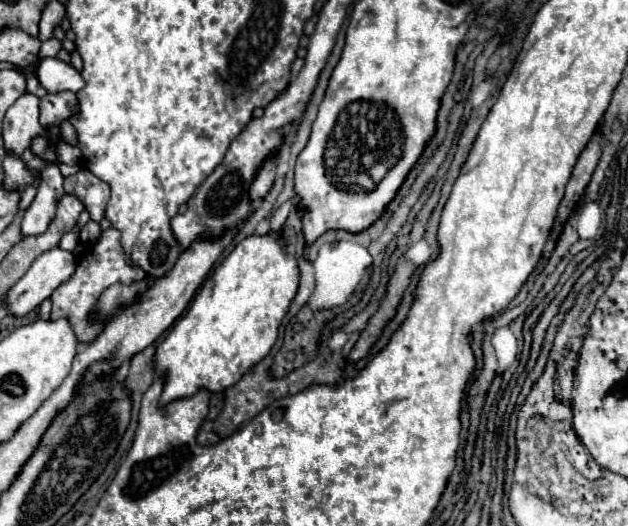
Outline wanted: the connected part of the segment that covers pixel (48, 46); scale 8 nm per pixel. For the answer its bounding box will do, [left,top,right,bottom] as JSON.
[38,38,62,58]

